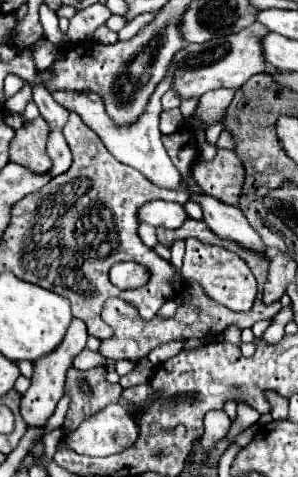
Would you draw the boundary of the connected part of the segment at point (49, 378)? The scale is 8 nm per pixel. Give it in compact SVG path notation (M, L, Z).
M72 319L72 325L68 327L68 333L64 337L64 341L58 345L56 353L42 357L40 361L34 363L34 375L30 379L30 389L22 395L20 401L20 415L26 421L28 427L44 427L46 421L50 419L50 415L56 409L56 403L60 401L60 397L64 395L64 383L66 383L66 371L72 367L74 357L86 347L86 325L80 319Z

